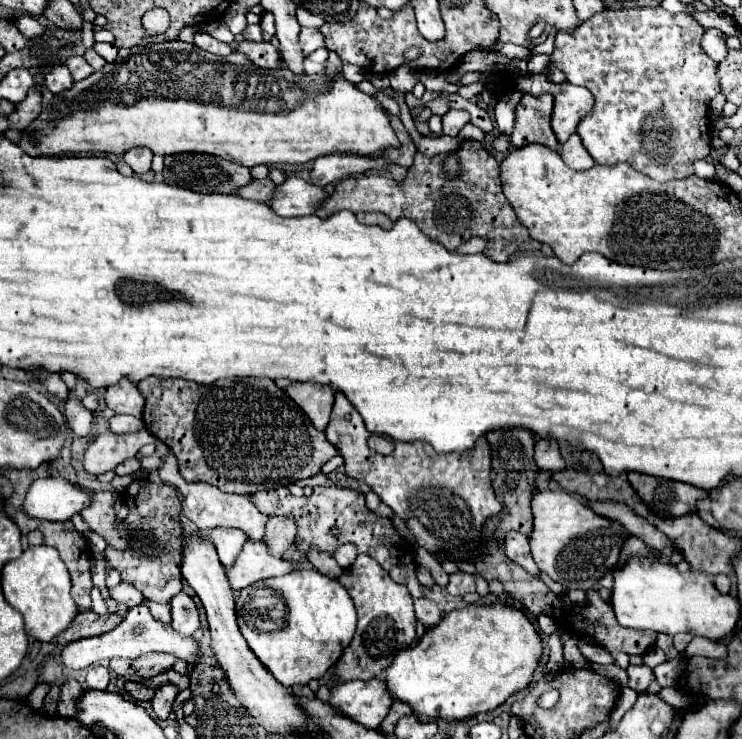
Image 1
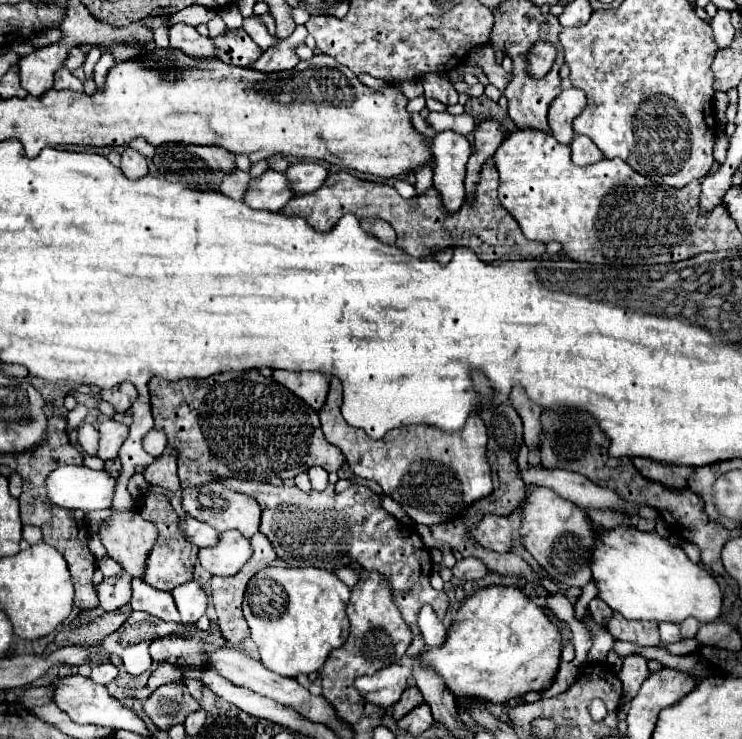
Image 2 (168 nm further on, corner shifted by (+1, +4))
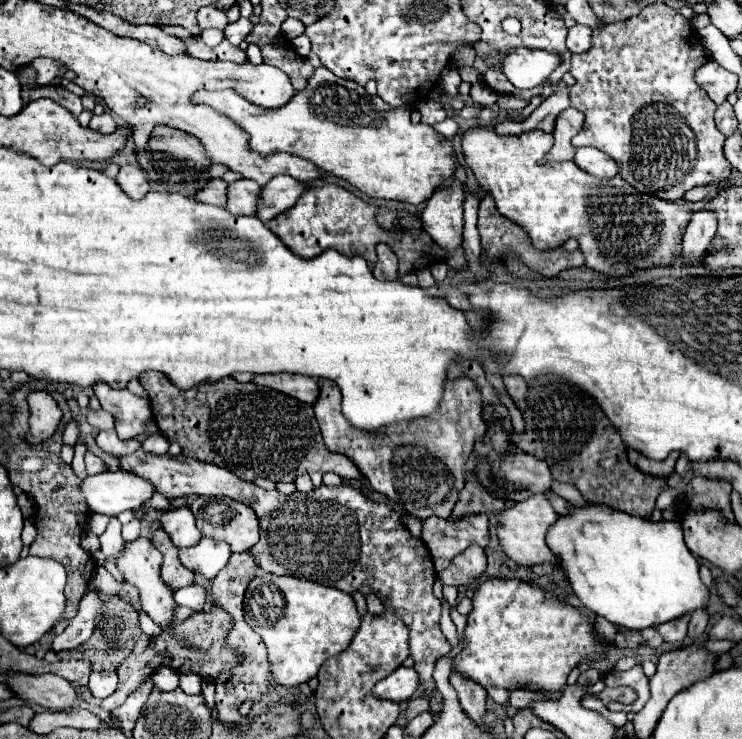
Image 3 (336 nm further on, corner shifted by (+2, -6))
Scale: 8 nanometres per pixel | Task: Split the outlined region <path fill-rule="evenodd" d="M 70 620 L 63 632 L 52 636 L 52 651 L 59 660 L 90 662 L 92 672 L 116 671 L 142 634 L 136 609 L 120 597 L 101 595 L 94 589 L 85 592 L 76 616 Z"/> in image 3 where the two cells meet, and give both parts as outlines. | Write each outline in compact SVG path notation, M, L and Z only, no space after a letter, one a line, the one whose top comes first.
M88 589L82 596L76 616L71 618L67 628L57 636L52 636L52 651L74 650L91 639L96 628L96 620L105 609L105 601L97 590Z
M101 595L101 597L105 601L105 609L96 620L96 628L91 639L74 650L56 652L59 660L85 660L91 663L92 672L105 672L116 671L121 662L130 655L134 643L142 634L138 611L120 597L110 595Z

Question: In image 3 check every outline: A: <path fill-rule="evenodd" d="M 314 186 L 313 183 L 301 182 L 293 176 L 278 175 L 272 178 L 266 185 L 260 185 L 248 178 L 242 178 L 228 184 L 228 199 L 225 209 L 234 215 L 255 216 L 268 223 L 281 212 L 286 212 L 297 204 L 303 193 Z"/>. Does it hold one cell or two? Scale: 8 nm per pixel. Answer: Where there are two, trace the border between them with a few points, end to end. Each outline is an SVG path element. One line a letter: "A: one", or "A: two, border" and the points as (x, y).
A: two, border (264, 185), (262, 200), (259, 203), (256, 217)

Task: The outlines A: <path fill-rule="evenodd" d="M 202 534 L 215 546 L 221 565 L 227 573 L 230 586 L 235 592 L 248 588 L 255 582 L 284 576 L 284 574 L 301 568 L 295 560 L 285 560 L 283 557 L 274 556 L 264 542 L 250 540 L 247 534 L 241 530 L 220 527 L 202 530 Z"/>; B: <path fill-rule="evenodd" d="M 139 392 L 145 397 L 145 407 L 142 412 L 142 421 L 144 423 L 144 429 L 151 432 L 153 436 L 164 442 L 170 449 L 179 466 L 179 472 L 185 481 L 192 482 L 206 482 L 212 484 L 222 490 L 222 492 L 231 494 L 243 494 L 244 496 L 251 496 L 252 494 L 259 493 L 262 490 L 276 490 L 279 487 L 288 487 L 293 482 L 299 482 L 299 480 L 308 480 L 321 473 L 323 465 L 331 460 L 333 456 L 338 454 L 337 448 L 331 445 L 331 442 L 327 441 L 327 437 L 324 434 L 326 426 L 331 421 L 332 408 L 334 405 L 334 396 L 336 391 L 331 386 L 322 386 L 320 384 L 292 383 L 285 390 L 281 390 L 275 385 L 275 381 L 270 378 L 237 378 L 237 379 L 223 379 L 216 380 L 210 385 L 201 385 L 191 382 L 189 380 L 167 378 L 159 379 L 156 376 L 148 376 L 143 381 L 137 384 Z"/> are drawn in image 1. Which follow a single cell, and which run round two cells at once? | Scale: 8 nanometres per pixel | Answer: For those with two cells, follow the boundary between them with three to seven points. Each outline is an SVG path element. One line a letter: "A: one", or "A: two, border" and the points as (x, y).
A: two, border (249, 540), (242, 545), (228, 571)
B: two, border (283, 391), (309, 418), (312, 425), (323, 432)

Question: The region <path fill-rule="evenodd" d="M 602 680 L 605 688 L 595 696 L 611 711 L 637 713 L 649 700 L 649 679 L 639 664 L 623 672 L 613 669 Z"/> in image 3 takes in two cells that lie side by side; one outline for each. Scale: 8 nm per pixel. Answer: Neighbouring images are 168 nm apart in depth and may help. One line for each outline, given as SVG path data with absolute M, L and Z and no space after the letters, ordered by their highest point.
M639 664L630 670L613 669L603 677L603 682L610 687L628 687L636 692L637 698L631 704L609 703L608 709L616 712L639 712L650 697L649 679Z
M606 686L595 696L601 700L602 706L608 707L609 703L631 704L637 698L636 692L628 687Z

